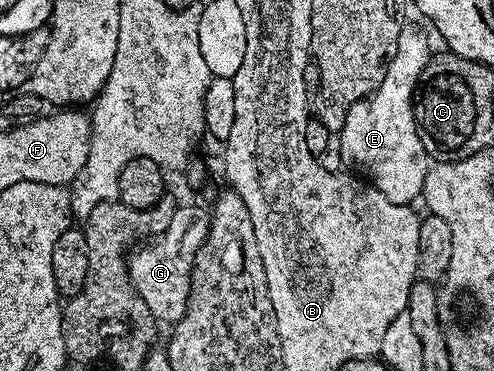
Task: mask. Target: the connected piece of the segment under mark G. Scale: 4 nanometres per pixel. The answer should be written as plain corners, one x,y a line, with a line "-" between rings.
181,206
174,209
171,224
156,240
138,245
128,255
129,281
158,323
176,324
189,307
189,289
193,286
193,261
209,235
211,214
201,206

